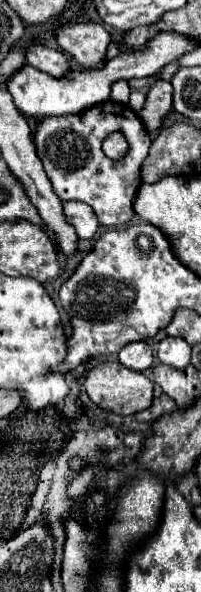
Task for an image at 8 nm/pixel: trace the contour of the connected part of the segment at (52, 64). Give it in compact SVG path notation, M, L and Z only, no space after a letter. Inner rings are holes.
M31 44L25 50L25 62L41 72L47 72L51 76L63 76L65 70L69 70L69 60L57 50L43 44Z

